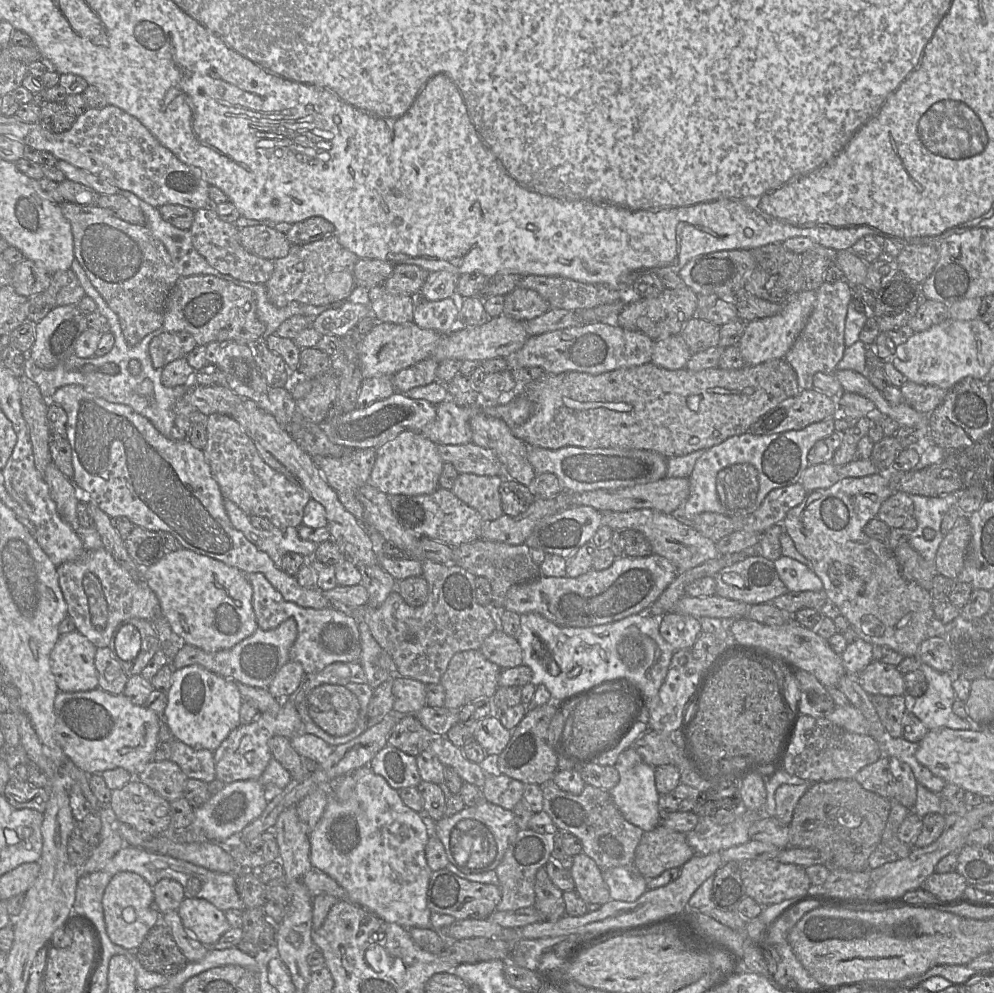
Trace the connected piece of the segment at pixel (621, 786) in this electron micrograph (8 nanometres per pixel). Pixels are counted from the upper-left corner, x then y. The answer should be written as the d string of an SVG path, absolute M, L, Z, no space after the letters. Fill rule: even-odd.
M633 747L623 750L614 766L619 772L619 782L609 790L614 804L629 823L643 831L653 830L661 823L659 814L660 794L655 783L656 767L646 763Z

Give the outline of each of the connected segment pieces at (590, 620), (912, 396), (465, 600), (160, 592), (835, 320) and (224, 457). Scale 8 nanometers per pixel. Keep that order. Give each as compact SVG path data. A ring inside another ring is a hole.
M652 554L646 557L617 557L615 562L605 570L590 570L578 577L538 576L530 581L513 585L509 588L504 609L520 615L538 613L559 627L592 627L621 620L630 615L644 613L664 590L675 580L678 569L666 558Z
M905 381L900 387L904 402L918 412L929 415L945 399L949 390Z
M429 559L421 560L422 576L429 586L425 604L413 607L407 604L395 589L379 607L367 606L364 620L382 649L393 659L399 676L409 677L424 684L440 683L451 658L458 652L477 650L483 641L497 630L490 610L476 599L475 579L477 576L455 564L443 564Z
M180 548L167 552L157 563L143 568L143 578L159 601L162 617L184 644L217 652L232 648L258 628L252 607L252 587L245 573L219 560Z
M845 280L823 282L817 290L815 307L804 329L796 339L785 358L794 368L801 390L814 389L816 373L834 374L843 358L845 349L845 325L849 304L852 301L851 285Z
M218 413L208 416L207 445L204 449L204 456L224 499L231 500L248 516L265 517L276 528L298 527L302 524L304 508L311 499L309 492L270 467L260 456L253 440L231 416Z

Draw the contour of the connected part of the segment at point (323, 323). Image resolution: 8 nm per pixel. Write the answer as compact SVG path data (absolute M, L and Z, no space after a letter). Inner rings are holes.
M353 295L358 297L358 300L346 300L343 304L335 309L328 309L327 311L320 314L314 319L311 328L315 329L322 335L335 335L339 337L347 336L352 332L358 322L366 316L372 315L370 306L367 305L363 300L360 300L362 296Z

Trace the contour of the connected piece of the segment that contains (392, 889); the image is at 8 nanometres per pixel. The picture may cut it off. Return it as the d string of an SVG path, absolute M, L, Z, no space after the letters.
M369 765L360 767L352 773L355 789L350 799L339 801L328 793L328 803L317 825L310 832L310 861L319 869L335 879L348 894L349 901L374 913L379 918L411 928L432 928L431 913L428 907L427 890L432 870L427 864L425 848L430 836L434 835L434 823L407 807L392 788Z

